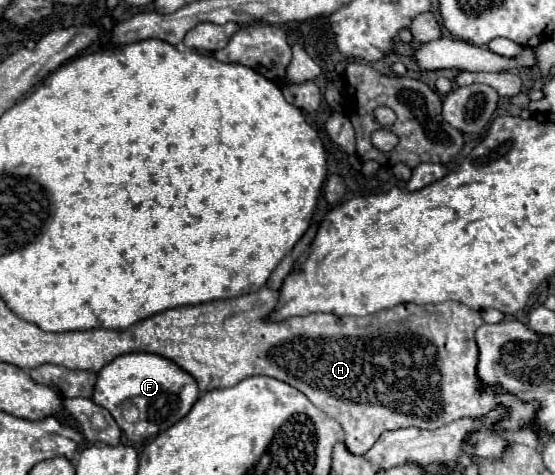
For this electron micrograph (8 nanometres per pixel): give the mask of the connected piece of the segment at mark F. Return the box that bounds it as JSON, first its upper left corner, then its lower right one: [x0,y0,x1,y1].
[92,352,200,442]

